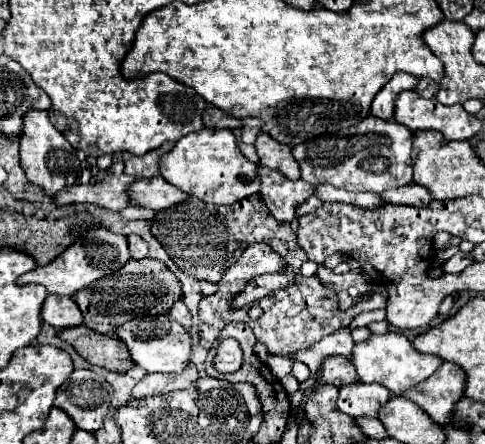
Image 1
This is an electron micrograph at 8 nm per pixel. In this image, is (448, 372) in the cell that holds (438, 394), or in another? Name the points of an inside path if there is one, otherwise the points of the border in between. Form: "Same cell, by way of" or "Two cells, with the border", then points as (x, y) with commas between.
Same cell, by way of (443, 382)

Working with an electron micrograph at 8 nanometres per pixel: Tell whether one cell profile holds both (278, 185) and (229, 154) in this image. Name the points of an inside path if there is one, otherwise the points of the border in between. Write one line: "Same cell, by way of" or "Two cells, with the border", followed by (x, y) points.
Two cells, with the border (257, 195), (258, 190), (261, 188), (261, 180), (260, 178), (258, 178), (257, 175), (259, 166)

